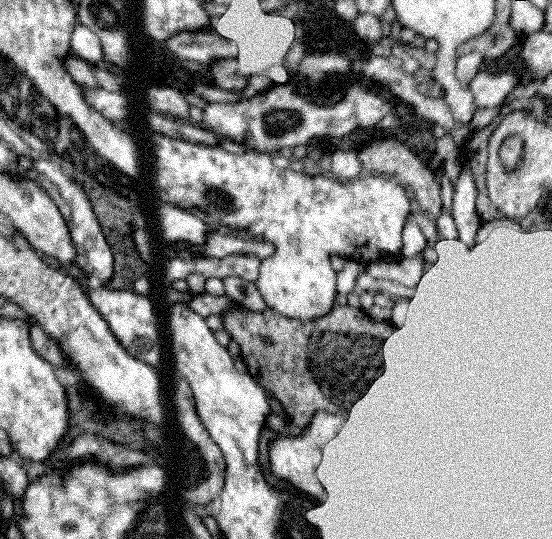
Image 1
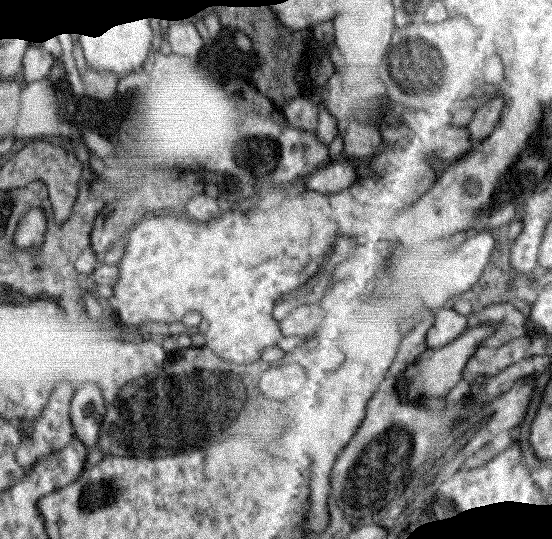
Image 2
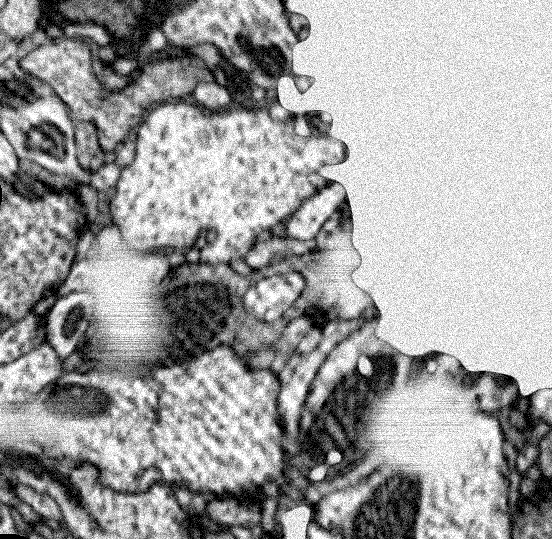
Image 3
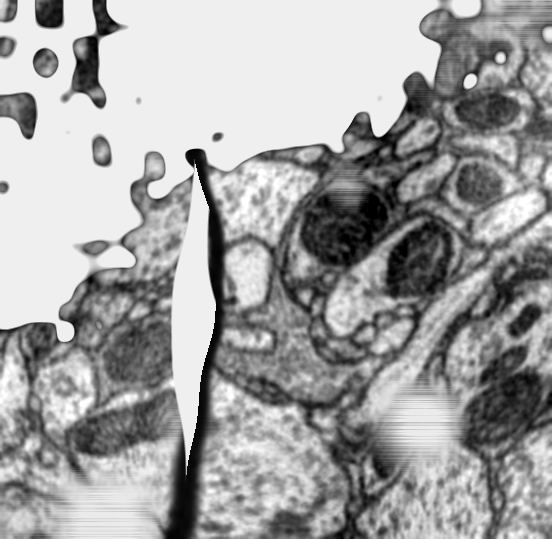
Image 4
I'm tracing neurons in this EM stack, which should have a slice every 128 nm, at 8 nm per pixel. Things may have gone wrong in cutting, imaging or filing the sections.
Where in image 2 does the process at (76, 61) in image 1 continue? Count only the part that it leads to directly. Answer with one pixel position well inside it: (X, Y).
(487, 119)

